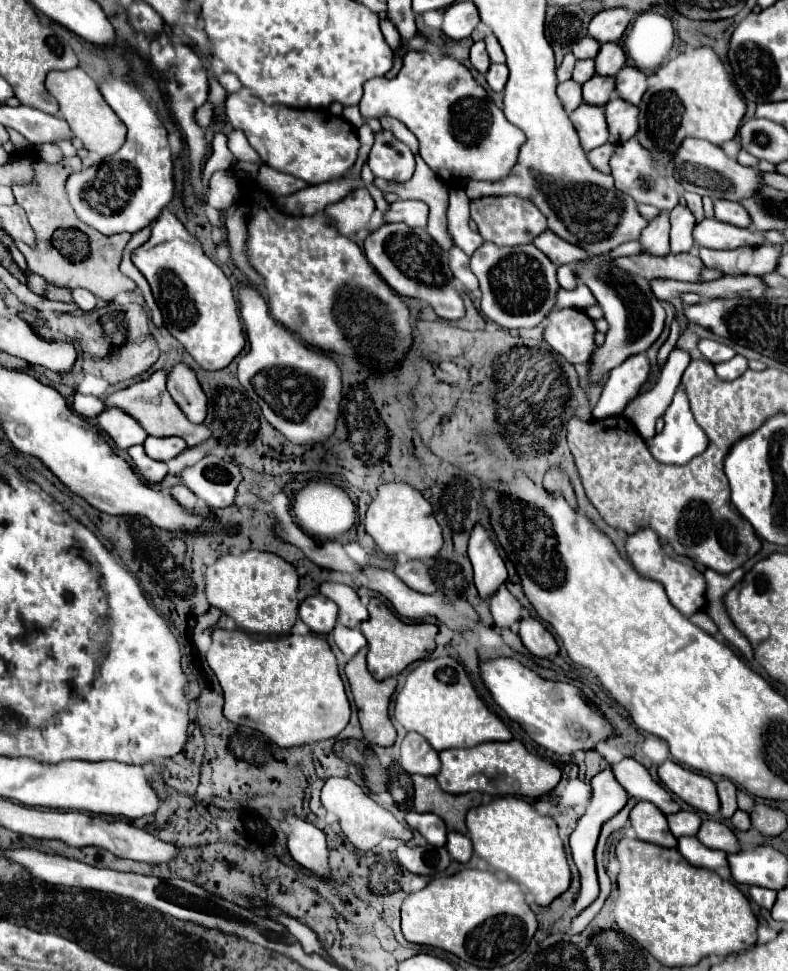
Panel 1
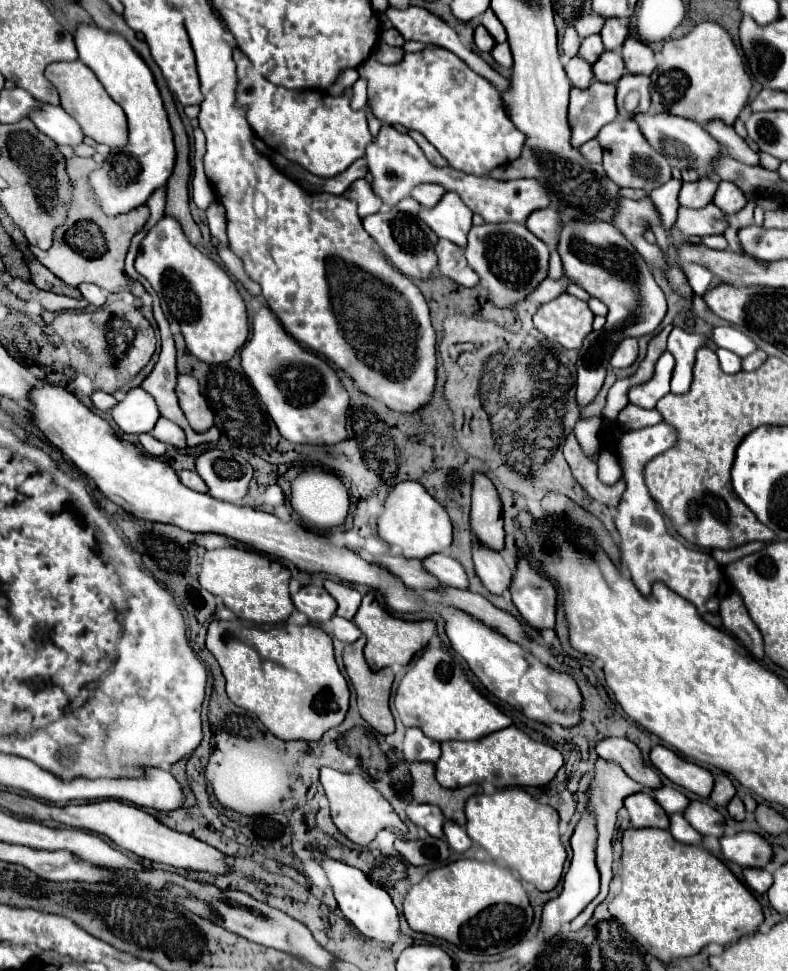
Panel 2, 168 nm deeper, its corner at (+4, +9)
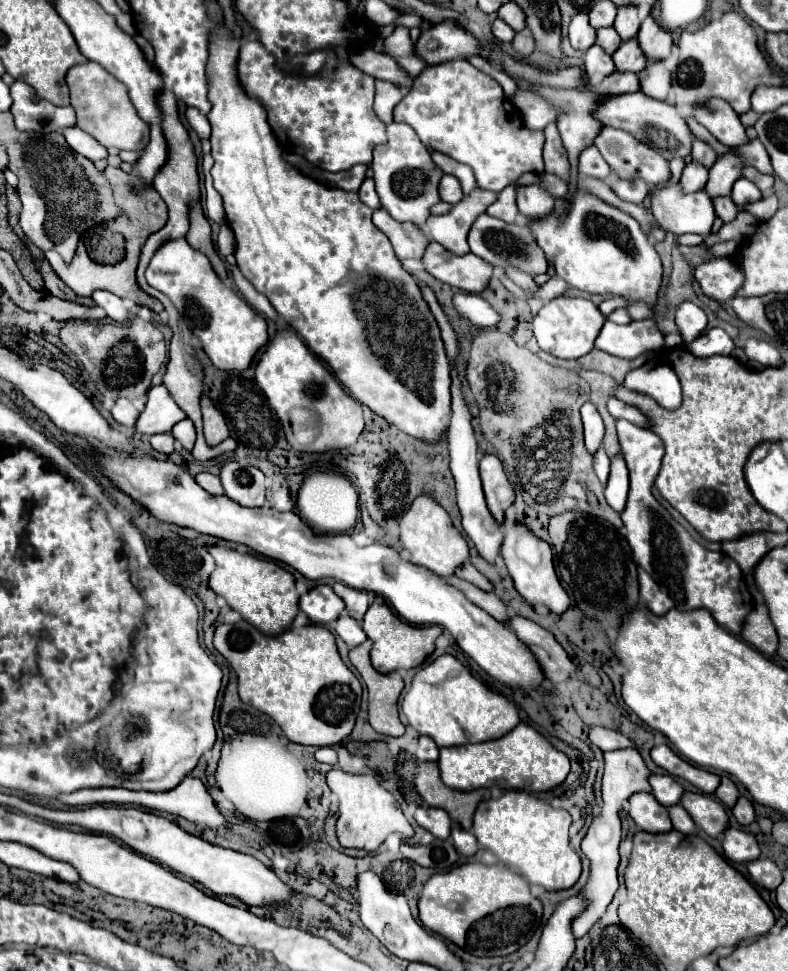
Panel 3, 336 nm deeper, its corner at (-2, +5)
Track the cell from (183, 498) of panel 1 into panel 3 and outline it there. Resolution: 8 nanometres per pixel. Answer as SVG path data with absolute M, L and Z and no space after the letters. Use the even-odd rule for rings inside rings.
M202 472L202 474L198 474L194 480L196 480L198 486L202 486L208 494L222 494L222 492L224 492L224 490L222 490L222 484L220 484L220 478L214 476L214 474Z

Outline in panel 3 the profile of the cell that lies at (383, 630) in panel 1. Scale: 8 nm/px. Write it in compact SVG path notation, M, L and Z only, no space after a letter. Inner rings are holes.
M376 596L364 616L364 632L374 642L372 646L372 666L382 672L394 672L400 668L416 668L420 666L432 652L434 652L434 640L442 634L440 626L412 626L404 620L400 620L390 606L384 602L382 596Z

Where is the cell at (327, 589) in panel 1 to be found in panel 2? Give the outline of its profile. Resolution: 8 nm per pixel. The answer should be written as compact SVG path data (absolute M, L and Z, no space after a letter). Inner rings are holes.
M326 580L326 582L324 582L324 588L326 588L326 592L338 602L336 614L342 616L342 618L346 618L346 620L352 620L354 614L358 612L362 594L360 594L356 588L346 586L346 584L342 584L342 582L336 582L336 580Z

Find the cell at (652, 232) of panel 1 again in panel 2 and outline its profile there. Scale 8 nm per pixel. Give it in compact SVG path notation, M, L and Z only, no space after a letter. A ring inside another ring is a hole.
M670 178L666 184L658 186L656 190L652 190L650 198L654 200L658 212L662 214L662 220L664 220L664 228L670 230L674 226L674 220L676 220L676 212L678 212L678 194L680 194L680 188L682 188L682 180L678 178Z

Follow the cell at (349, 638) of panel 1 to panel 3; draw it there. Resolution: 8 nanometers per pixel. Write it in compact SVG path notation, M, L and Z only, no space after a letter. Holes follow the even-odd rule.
M342 614L342 616L338 618L338 622L336 622L336 632L338 632L338 636L340 636L350 648L354 648L354 646L358 646L358 644L362 644L362 642L366 640L366 634L364 634L364 630L362 630L362 624L356 622L356 620L352 620L348 614Z

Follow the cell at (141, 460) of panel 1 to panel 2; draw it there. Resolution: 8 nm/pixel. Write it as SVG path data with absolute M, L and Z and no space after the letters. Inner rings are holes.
M140 434L140 444L152 456L164 456L164 452L166 452L166 444L156 440L152 434Z

